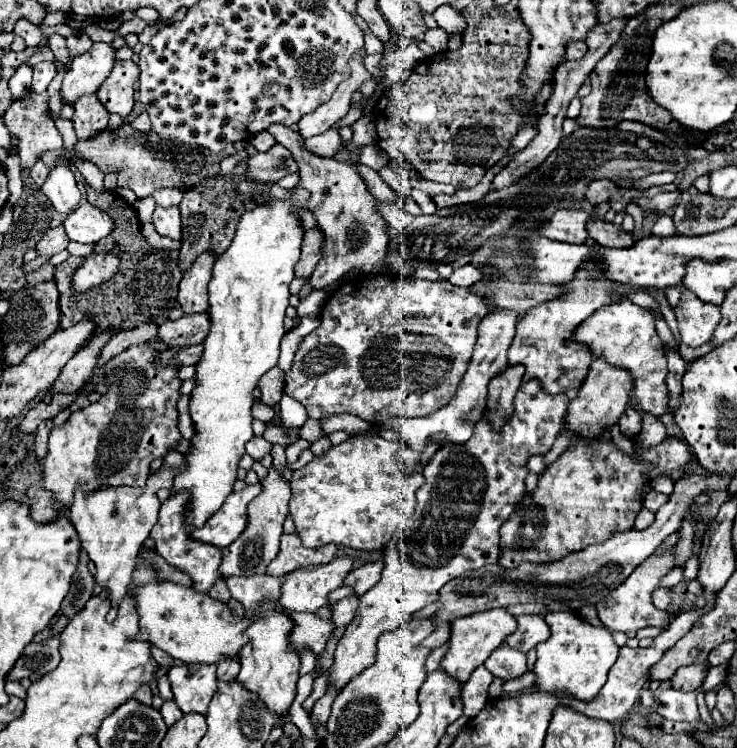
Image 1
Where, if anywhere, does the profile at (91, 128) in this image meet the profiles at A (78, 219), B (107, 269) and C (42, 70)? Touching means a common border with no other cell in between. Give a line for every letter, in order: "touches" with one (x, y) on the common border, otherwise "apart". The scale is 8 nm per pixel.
A: apart
B: apart
C: apart

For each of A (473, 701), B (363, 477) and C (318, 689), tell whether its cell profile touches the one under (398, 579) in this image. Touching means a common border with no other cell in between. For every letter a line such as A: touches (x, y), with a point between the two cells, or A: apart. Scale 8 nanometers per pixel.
A: apart
B: touches (415, 495)
C: touches (327, 677)

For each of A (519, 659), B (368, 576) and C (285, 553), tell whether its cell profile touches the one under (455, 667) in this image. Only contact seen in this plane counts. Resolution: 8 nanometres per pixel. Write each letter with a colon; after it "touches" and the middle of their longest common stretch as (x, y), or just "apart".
A: touches (492, 652)
B: apart
C: apart

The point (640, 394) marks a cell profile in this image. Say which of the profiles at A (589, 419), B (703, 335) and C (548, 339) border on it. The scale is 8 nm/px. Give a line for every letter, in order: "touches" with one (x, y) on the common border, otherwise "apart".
A: touches (623, 370)
B: apart
C: touches (582, 322)

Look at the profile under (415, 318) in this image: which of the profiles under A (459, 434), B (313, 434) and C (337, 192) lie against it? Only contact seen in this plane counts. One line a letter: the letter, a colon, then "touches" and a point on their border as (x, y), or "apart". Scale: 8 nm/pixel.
A: touches (438, 408)
B: touches (313, 418)
C: touches (356, 272)

